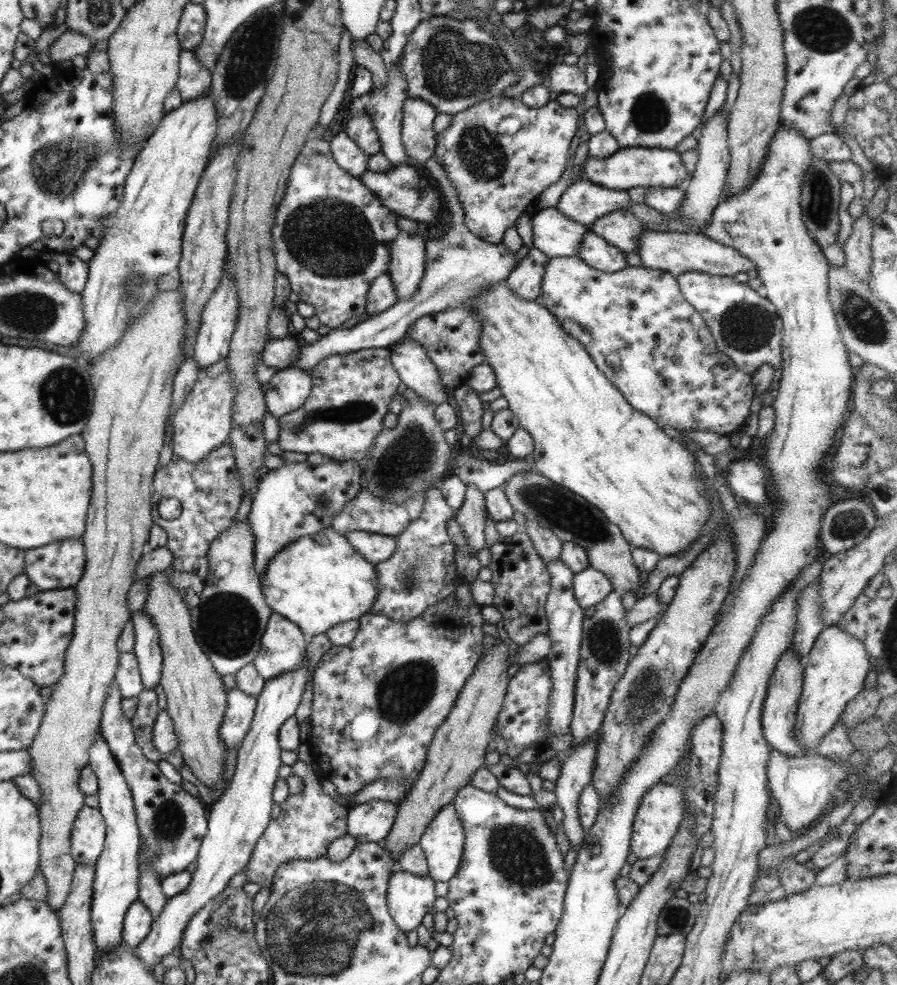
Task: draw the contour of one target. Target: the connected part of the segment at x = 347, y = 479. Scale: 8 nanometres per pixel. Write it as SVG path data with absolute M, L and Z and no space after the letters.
M306 461L282 463L258 479L251 498L248 519L253 533L253 568L259 579L275 552L283 550L301 536L312 536L330 527L332 516L363 488L357 461L331 461L315 467L308 466Z

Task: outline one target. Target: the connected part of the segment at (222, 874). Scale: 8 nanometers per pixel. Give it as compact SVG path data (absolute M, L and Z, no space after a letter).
M307 659L299 669L291 673L264 681L262 691L256 696L254 713L241 739L236 755L236 767L228 780L227 788L219 799L207 808L206 833L203 835L196 856L196 868L191 873L191 882L177 896L171 896L163 912L152 922L147 937L134 949L133 954L145 968L153 968L163 956L171 954L179 946L187 923L199 909L209 903L227 887L231 877L241 872L250 859L257 839L261 836L273 806L272 790L276 786L279 761L278 732L285 722L293 718L295 708L301 700L308 676Z

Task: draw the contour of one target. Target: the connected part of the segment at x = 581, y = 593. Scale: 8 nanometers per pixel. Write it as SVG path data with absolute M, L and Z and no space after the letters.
M587 567L574 573L572 589L575 602L578 602L579 608L584 611L603 600L608 592L612 591L612 586L602 572Z

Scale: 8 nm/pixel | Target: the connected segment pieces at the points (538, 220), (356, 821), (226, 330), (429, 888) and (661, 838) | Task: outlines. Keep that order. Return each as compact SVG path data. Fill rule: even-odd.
M546 207L531 215L532 246L550 259L578 254L583 235L589 230L562 215L555 207Z
M370 800L347 807L346 833L355 842L379 842L392 827L397 806L387 800Z
M224 271L219 286L208 297L208 301L204 304L203 310L200 312L200 325L196 332L192 354L197 363L198 370L204 372L204 368L207 368L207 366L211 366L211 364L215 364L215 362L226 358L229 350L230 336L234 331L237 315L238 306L235 291L232 284L230 284L228 274Z
M395 871L387 882L387 911L399 928L408 933L415 930L423 916L434 913L436 899L434 883L429 876L413 876L411 873Z
M654 784L641 797L637 807L630 834L630 852L637 859L651 858L666 852L675 836L680 822L684 819L684 800L682 792L673 785Z

